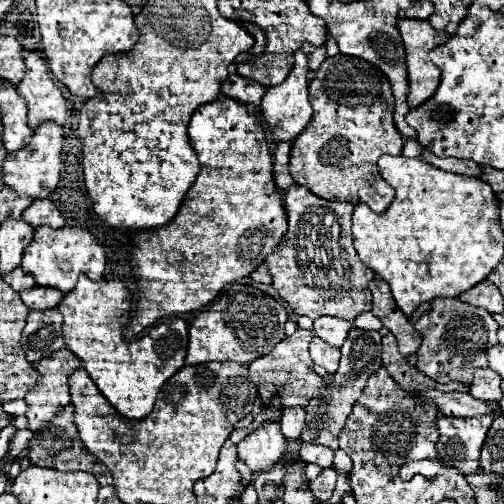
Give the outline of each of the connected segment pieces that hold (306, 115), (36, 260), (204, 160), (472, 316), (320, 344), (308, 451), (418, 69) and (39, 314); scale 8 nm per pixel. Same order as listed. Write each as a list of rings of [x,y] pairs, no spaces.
[[[299,48],[299,50],[295,50],[295,66],[289,72],[287,80],[283,84],[269,86],[261,100],[261,112],[271,128],[271,138],[277,142],[295,140],[313,118],[313,108],[311,108],[311,102],[307,96],[307,88],[309,88],[307,70],[309,70],[309,56]]]
[[[39,226],[35,228],[33,242],[23,252],[21,268],[33,274],[39,286],[51,286],[61,292],[71,292],[77,284],[81,272],[85,272],[91,280],[101,280],[105,270],[105,252],[95,236],[83,228],[49,228]]]
[[[221,96],[195,110],[189,122],[189,140],[201,160],[201,172],[189,188],[177,216],[167,226],[131,232],[135,238],[131,262],[133,274],[139,278],[141,294],[137,312],[125,328],[127,338],[139,336],[145,328],[165,316],[201,310],[217,296],[219,290],[223,290],[225,284],[237,282],[261,266],[287,232],[283,192],[273,180],[273,156],[269,152],[267,132],[263,130],[257,114],[249,112],[243,102]]]
[[[435,298],[431,310],[415,322],[415,330],[423,340],[417,350],[417,368],[439,384],[461,382],[469,386],[473,370],[489,366],[487,348],[497,344],[497,328],[495,318],[479,306],[471,306],[459,298]]]
[[[313,338],[309,344],[309,354],[313,358],[315,364],[323,366],[329,374],[335,374],[335,370],[339,368],[339,358],[341,352],[335,346],[329,346],[327,342],[323,342],[321,338]]]
[[[301,444],[299,448],[299,456],[305,460],[305,462],[313,462],[321,468],[325,466],[331,466],[333,464],[333,450],[327,448],[327,446],[321,446],[321,444]]]
[[[407,20],[397,22],[399,34],[405,42],[407,54],[407,74],[409,74],[409,108],[423,104],[437,90],[441,70],[429,60],[429,50],[447,42],[447,32],[437,32],[427,20]]]
[[[57,308],[51,310],[31,310],[27,316],[27,326],[23,330],[21,342],[27,360],[39,362],[65,346],[63,336],[63,316]]]

